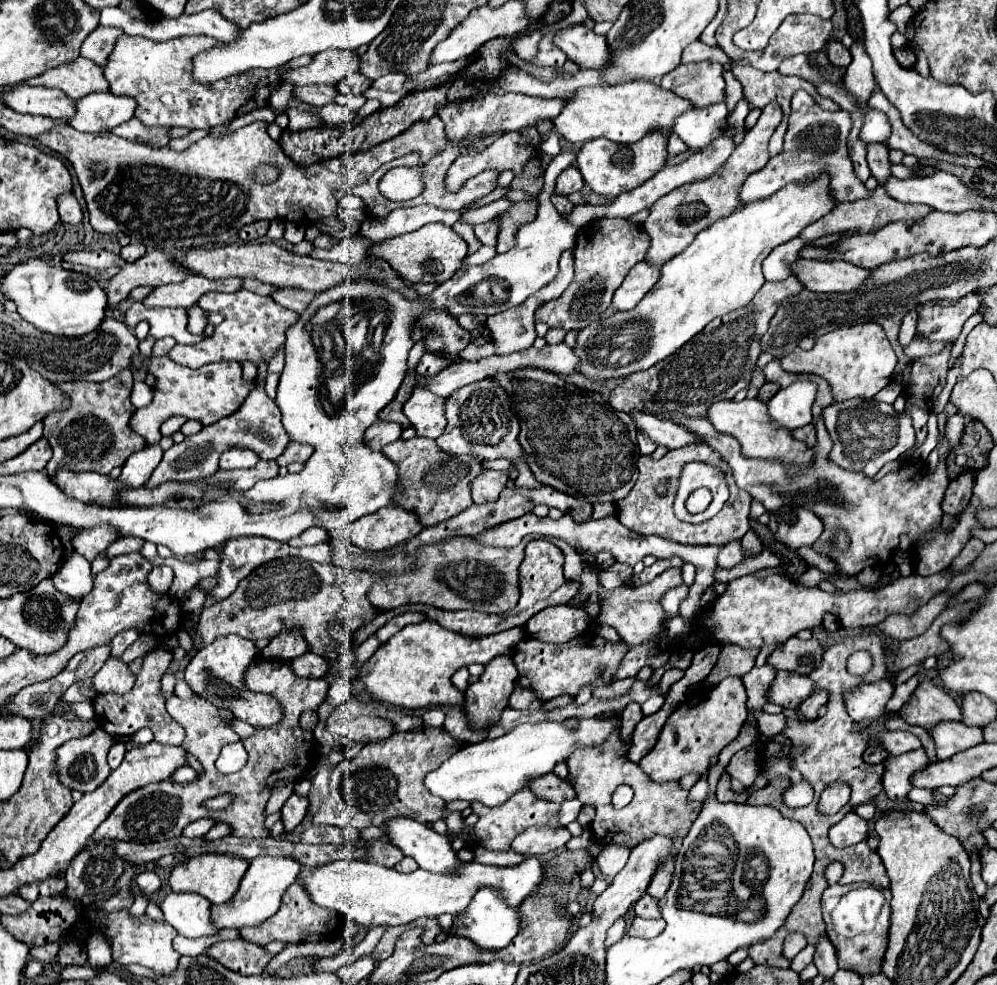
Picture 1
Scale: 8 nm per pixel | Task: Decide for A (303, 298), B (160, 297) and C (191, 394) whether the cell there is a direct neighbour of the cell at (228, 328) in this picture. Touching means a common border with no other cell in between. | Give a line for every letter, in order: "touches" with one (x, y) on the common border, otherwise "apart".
A: touches (283, 306)
B: touches (217, 291)
C: touches (203, 365)

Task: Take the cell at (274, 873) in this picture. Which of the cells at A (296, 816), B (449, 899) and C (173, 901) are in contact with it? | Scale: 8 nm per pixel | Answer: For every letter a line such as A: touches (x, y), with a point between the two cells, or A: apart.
A: apart
B: touches (298, 874)
C: touches (210, 919)

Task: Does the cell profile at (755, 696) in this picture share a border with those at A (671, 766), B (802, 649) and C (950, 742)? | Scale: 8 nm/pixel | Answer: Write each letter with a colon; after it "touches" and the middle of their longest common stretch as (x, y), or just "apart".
A: touches (746, 694)
B: touches (771, 666)
C: apart

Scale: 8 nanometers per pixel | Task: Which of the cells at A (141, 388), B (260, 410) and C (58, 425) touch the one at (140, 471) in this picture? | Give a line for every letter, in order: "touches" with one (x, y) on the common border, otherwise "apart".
A: apart
B: touches (153, 469)
C: touches (132, 454)

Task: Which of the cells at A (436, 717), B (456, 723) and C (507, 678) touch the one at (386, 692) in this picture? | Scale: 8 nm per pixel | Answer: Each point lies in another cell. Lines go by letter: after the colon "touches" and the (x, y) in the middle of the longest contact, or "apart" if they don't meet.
A: touches (436, 706)
B: touches (453, 706)
C: touches (496, 656)

